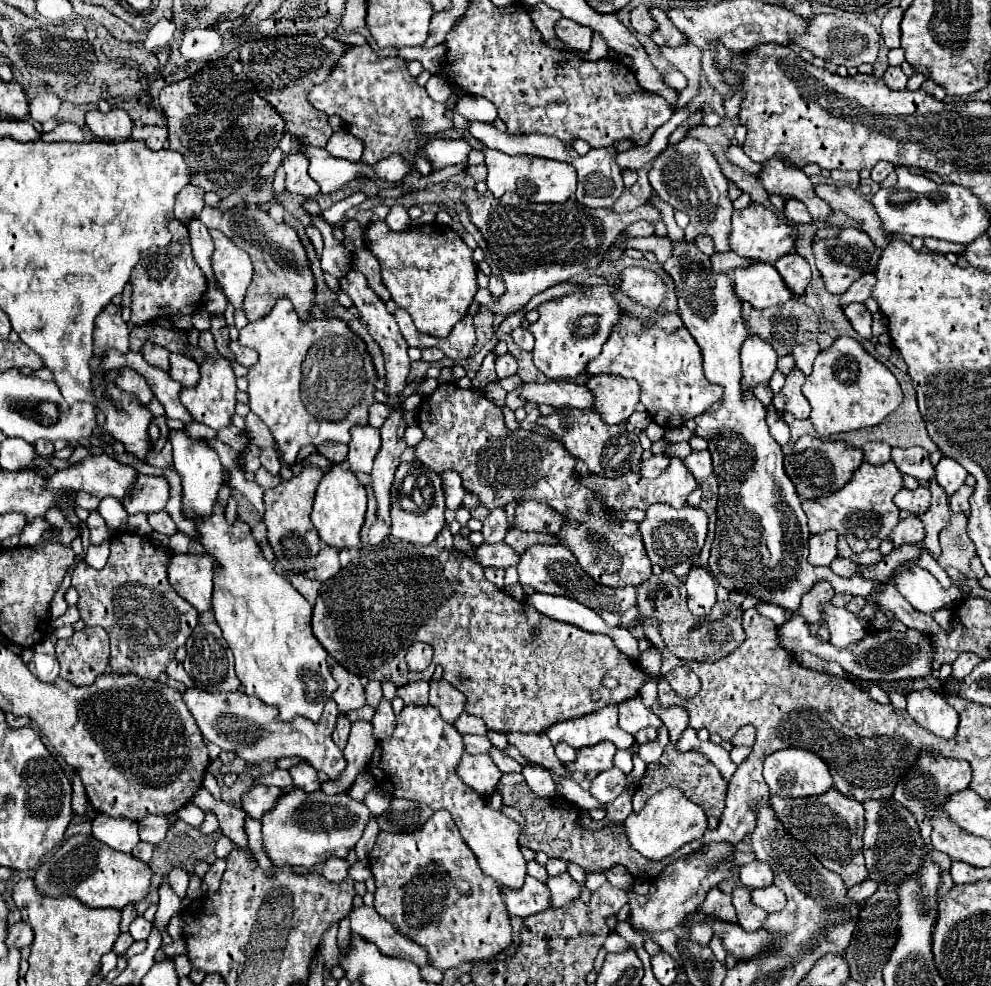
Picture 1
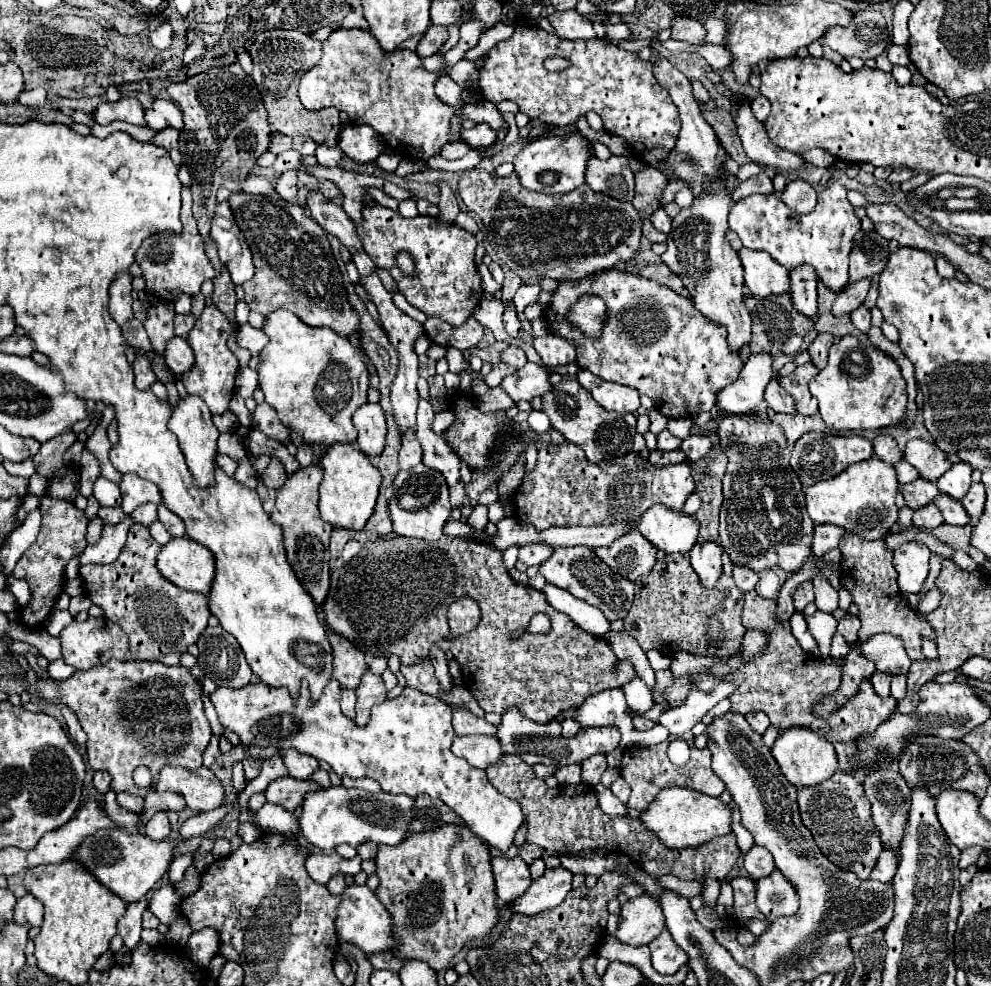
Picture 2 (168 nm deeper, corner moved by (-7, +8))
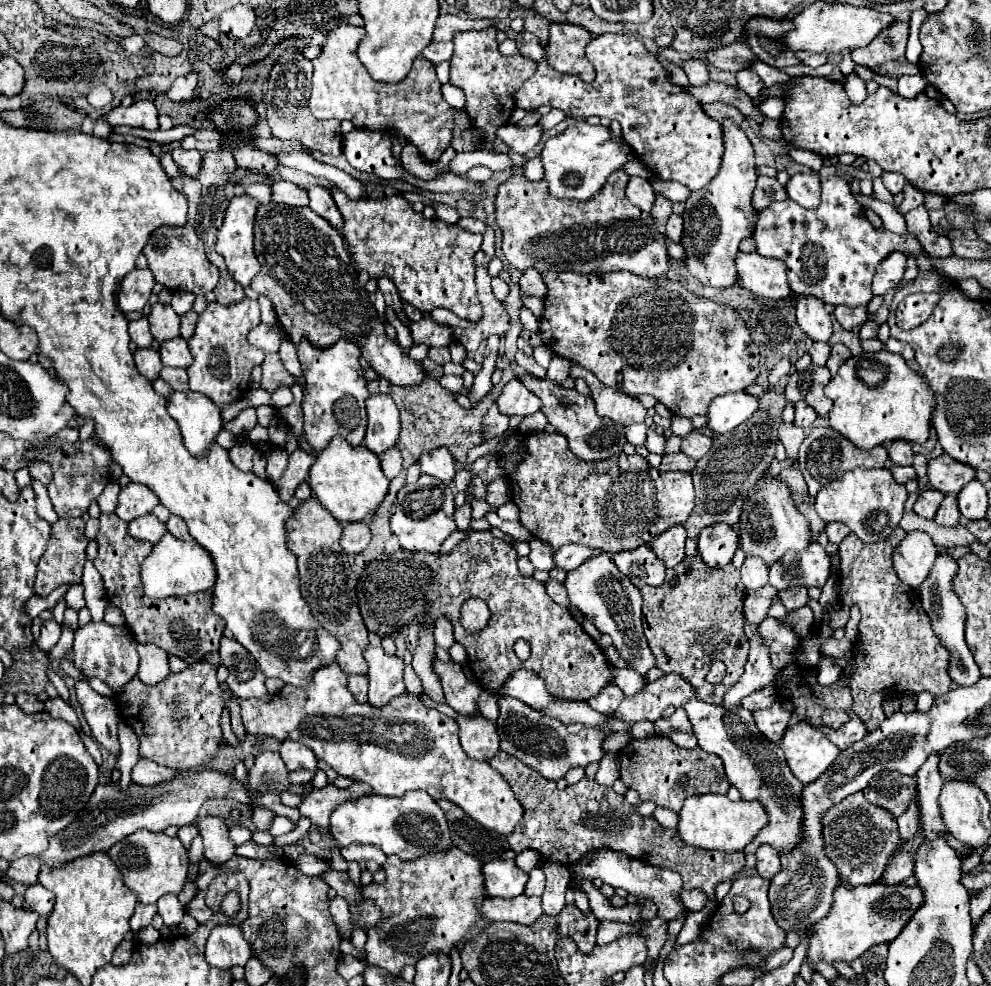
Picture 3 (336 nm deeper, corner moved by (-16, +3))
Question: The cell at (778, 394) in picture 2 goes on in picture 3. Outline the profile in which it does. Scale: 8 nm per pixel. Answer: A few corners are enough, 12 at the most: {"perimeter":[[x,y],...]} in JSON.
{"perimeter":[[796,402],[794,426],[812,426],[816,412]]}

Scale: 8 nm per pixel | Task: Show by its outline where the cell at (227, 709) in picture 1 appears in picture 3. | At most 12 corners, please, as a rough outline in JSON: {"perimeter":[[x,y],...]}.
{"perimeter":[[336,662],[238,700],[248,734],[302,742],[376,794],[424,790],[486,830],[524,808],[414,694],[356,704]]}

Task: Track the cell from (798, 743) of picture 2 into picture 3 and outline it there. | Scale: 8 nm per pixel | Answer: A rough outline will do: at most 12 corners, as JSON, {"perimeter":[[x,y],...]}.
{"perimeter":[[808,722],[788,726],[780,748],[802,784],[840,752]]}

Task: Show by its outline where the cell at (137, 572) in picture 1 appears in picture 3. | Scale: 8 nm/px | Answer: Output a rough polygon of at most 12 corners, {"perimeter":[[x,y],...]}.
{"perimeter":[[102,514],[94,566],[140,644],[200,662],[224,620],[212,592],[148,598],[152,544]]}

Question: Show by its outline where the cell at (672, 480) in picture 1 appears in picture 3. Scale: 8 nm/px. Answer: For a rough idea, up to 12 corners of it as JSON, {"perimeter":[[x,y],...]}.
{"perimeter":[[526,442],[512,502],[532,536],[616,554],[688,520],[688,472]]}

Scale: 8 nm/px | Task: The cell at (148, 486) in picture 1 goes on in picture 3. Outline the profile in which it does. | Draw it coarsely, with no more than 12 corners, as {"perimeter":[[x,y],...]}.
{"perimeter":[[130,482],[118,496],[116,516],[132,522],[160,504],[152,490]]}

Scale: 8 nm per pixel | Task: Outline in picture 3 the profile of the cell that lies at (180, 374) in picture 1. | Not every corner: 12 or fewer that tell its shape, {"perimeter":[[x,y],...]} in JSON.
{"perimeter":[[178,336],[160,346],[164,366],[188,368],[192,354]]}

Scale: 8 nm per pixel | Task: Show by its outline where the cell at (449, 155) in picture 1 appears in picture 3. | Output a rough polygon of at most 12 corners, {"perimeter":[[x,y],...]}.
{"perimeter":[[512,124],[496,130],[510,150],[530,152],[544,130],[540,126],[518,130]]}

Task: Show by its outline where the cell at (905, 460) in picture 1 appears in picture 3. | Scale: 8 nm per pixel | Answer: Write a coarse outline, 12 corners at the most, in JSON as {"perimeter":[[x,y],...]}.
{"perimeter":[[948,454],[928,462],[932,488],[958,494],[974,480],[968,464]]}

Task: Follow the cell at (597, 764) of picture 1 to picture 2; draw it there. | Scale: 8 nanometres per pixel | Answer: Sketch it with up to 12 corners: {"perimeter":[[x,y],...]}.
{"perimeter":[[511,707],[495,735],[529,765],[573,765],[619,747],[617,727],[535,723]]}

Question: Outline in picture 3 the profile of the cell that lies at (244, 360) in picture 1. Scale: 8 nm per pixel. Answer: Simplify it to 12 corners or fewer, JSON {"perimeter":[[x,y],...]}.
{"perimeter":[[270,324],[250,330],[248,342],[264,352],[278,352],[280,336]]}

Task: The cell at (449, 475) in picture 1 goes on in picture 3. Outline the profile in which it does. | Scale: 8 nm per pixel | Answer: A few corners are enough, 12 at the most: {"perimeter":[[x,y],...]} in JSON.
{"perimeter":[[444,446],[424,452],[420,468],[452,484],[456,460]]}

